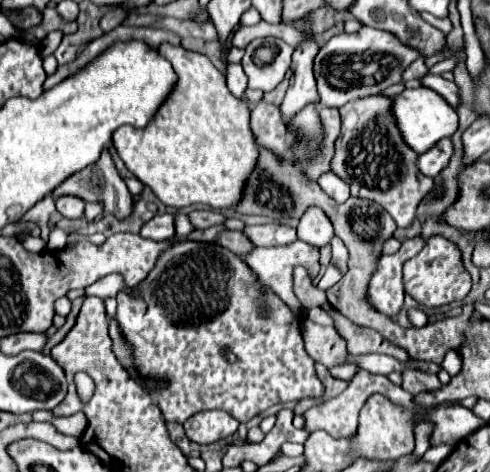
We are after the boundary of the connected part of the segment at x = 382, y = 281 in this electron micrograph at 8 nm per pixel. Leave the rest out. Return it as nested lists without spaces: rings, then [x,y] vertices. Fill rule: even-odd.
[[[422,235],[404,239],[402,247],[392,255],[380,255],[376,271],[370,277],[366,289],[366,301],[386,317],[398,315],[404,305],[404,283],[402,283],[402,265],[418,255],[426,245]]]

